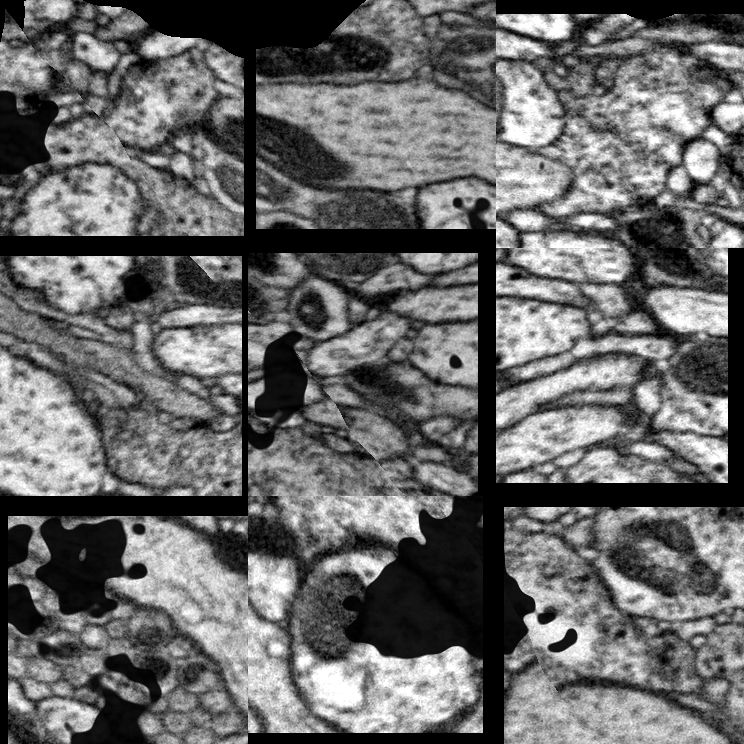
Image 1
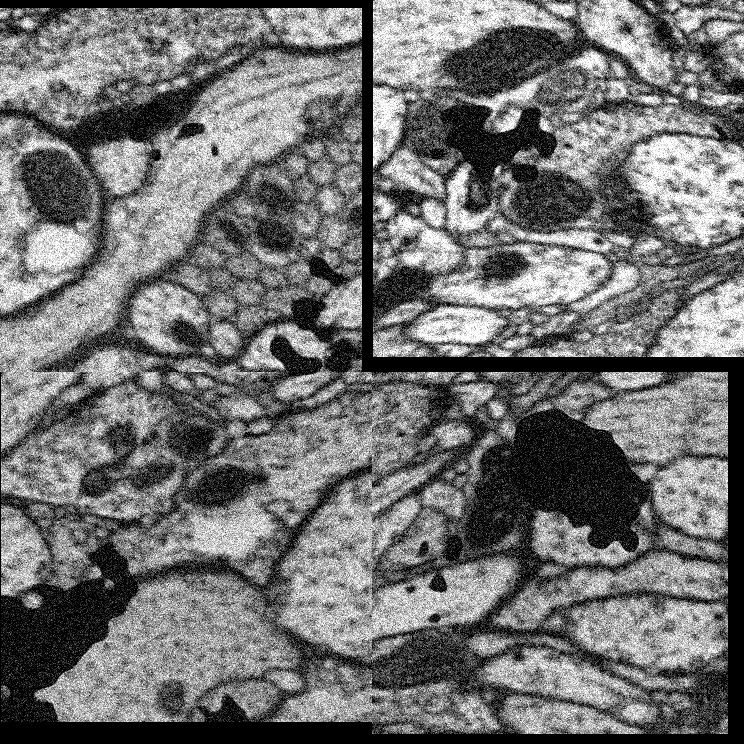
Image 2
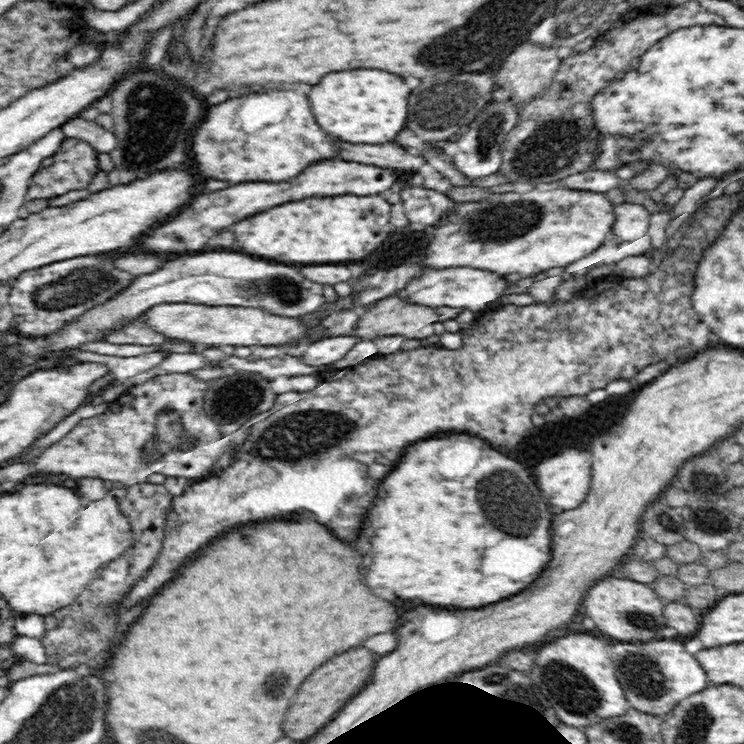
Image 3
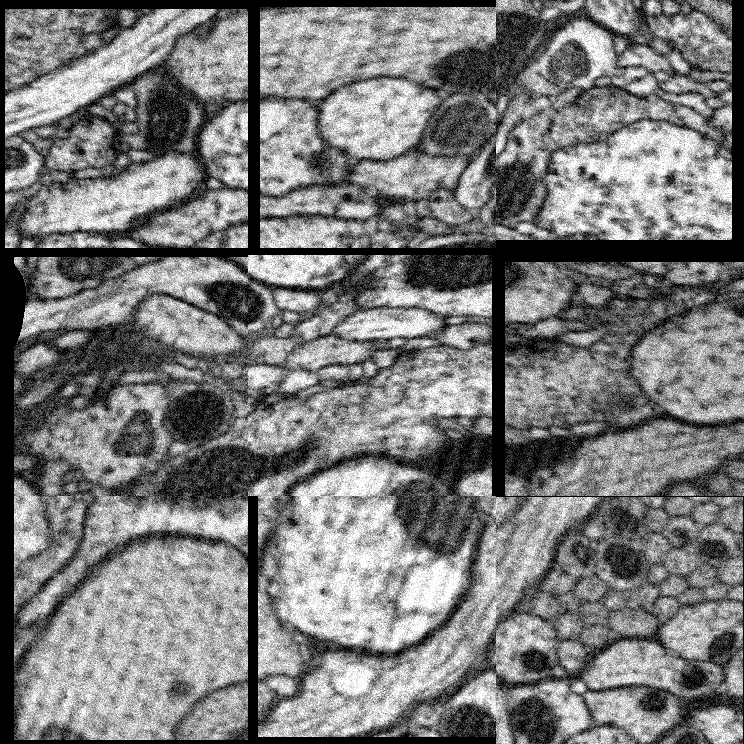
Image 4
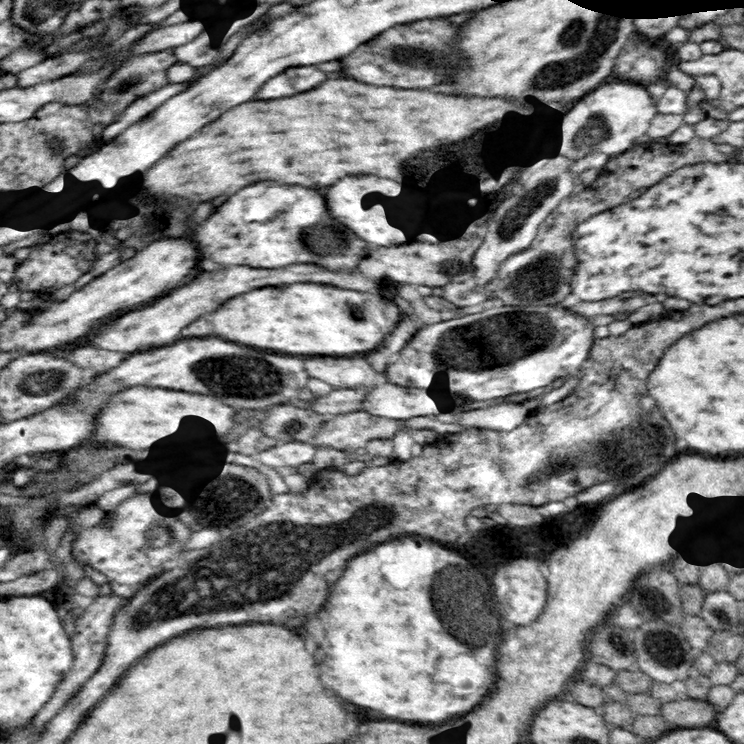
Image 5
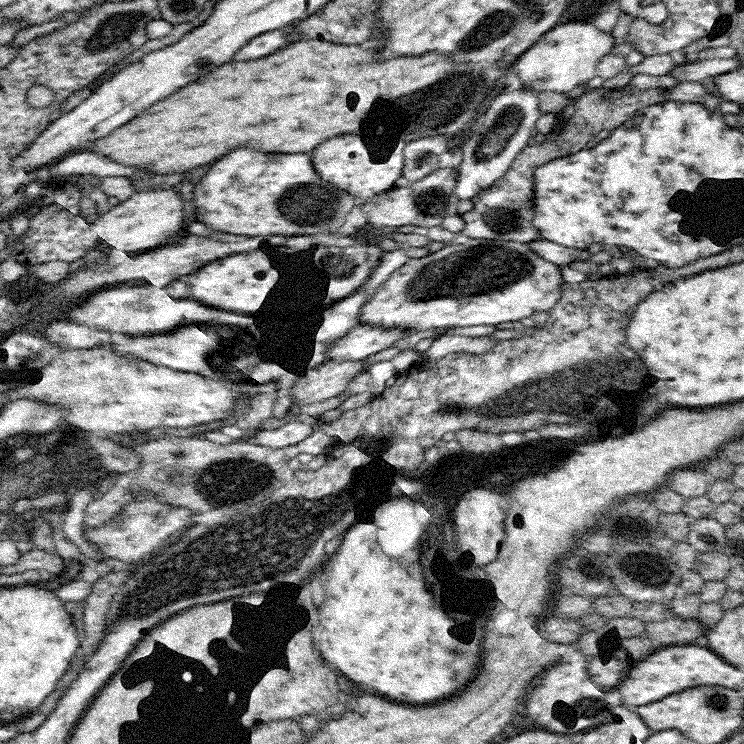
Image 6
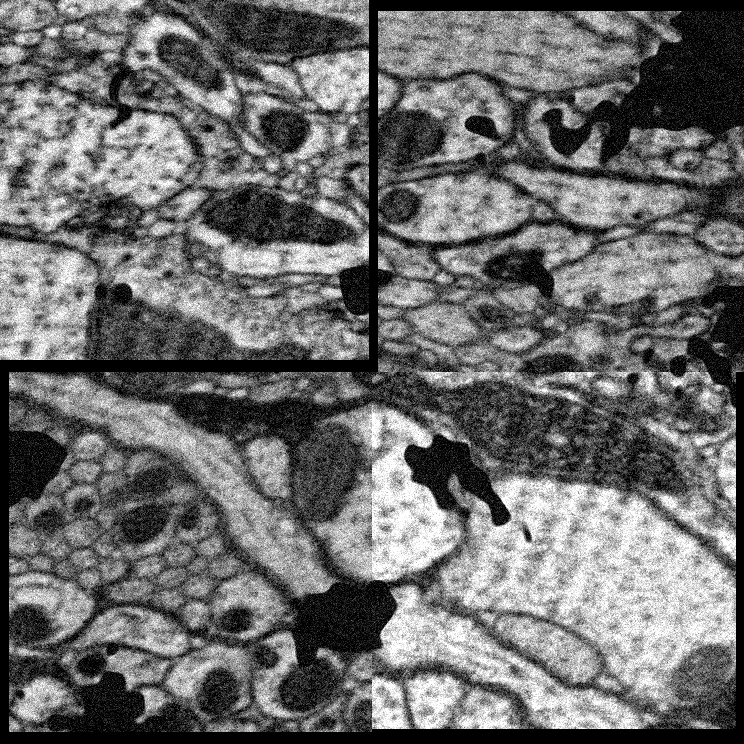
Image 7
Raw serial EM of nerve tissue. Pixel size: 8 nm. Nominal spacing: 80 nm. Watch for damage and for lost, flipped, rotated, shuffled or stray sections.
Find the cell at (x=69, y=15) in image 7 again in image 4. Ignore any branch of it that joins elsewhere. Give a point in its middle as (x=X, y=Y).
(x=575, y=55)

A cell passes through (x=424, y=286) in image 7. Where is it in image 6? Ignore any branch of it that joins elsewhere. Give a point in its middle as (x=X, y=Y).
(x=362, y=341)

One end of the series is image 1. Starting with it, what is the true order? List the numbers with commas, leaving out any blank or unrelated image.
1, 2, 3, 4, 5, 6, 7

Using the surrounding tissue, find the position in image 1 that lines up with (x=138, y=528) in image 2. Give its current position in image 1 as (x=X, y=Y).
(x=664, y=629)

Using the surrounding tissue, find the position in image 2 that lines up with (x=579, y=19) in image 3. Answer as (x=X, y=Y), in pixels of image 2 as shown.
(x=568, y=85)

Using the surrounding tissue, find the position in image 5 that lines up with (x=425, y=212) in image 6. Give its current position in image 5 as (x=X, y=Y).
(x=445, y=273)

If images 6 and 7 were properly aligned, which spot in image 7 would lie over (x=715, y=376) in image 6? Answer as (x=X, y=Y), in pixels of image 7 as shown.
(x=24, y=343)

